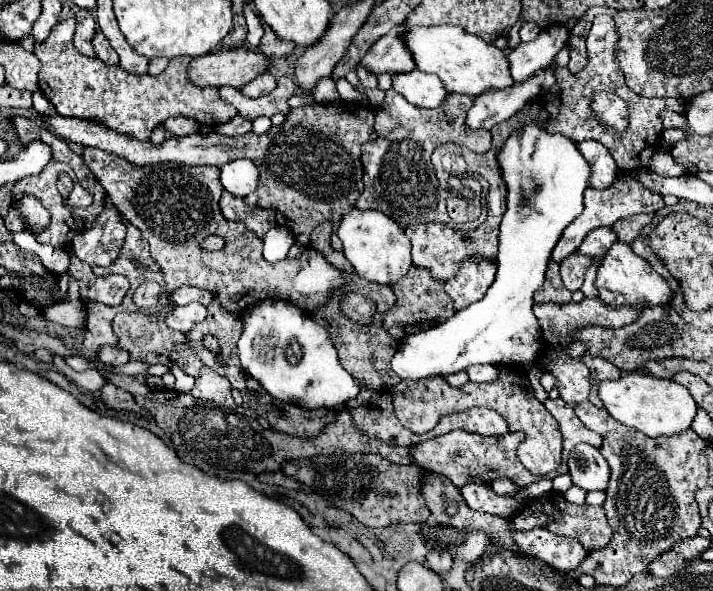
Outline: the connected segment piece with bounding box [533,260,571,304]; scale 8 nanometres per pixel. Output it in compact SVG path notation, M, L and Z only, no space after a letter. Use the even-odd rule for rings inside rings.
M551 260L549 270L547 270L547 280L543 288L535 292L535 302L557 302L557 304L569 304L571 302L571 292L563 286L561 274L559 274L559 264Z

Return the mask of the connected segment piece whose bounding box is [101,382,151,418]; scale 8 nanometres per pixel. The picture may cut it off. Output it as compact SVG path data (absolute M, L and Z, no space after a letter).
M105 382L105 386L101 388L101 398L103 398L103 402L105 402L107 406L111 406L111 408L121 408L121 410L141 412L141 414L145 414L145 416L151 418L149 412L145 412L145 410L141 410L141 408L137 406L135 398L133 398L129 392L117 388L117 386L111 384L111 382Z

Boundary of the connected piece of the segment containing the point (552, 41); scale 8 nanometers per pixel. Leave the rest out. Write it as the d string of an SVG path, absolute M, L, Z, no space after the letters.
M553 24L551 32L543 30L533 42L527 42L527 44L521 42L509 54L513 80L525 82L535 72L551 66L555 54L567 44L567 40L569 40L569 28L565 24Z

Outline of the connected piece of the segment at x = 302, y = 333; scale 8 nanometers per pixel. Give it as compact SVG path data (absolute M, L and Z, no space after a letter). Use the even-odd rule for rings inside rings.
M263 300L245 312L243 324L243 334L239 338L241 366L247 374L257 378L273 398L309 410L343 410L345 400L361 390L353 376L341 368L329 332L293 304L283 300ZM291 342L301 346L301 356L295 356L295 352L291 356Z

